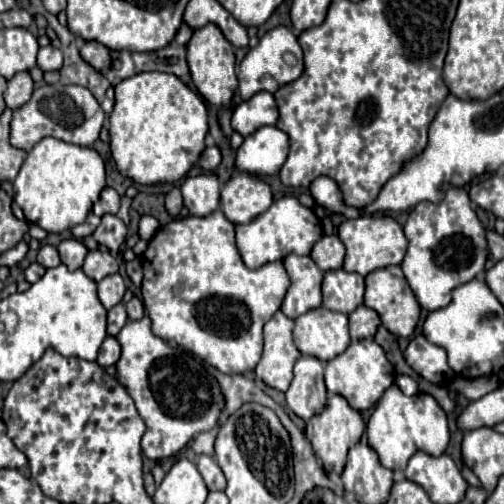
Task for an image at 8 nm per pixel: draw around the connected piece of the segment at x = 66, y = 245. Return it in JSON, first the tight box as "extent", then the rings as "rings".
{"extent":[59,239,87,271],"rings":[[[67,239],[59,243],[59,255],[61,255],[61,263],[67,265],[67,269],[75,271],[83,267],[85,255],[87,255],[87,247],[79,241],[79,239]]]}

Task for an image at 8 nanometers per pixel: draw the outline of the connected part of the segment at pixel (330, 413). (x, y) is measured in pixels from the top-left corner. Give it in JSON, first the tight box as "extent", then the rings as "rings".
{"extent":[305,395,365,473],"rings":[[[329,395],[327,403],[325,403],[325,409],[319,415],[311,417],[307,421],[307,427],[305,427],[305,435],[311,441],[311,445],[315,449],[315,455],[321,459],[325,471],[335,471],[335,473],[343,471],[347,451],[349,451],[349,447],[353,447],[361,439],[363,431],[365,431],[363,417],[359,415],[359,411],[351,409],[347,405],[347,401],[339,395]]]}

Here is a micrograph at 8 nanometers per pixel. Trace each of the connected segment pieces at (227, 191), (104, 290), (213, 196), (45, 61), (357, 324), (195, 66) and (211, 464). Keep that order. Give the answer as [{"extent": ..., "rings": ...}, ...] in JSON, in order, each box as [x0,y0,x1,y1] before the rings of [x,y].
[{"extent":[221,173,271,223],"rings":[[[235,173],[221,189],[221,209],[231,223],[249,223],[271,203],[269,183],[251,173]]]},{"extent":[97,273,125,309],"rings":[[[119,273],[107,275],[105,279],[101,279],[97,283],[97,289],[99,289],[99,301],[103,303],[105,309],[111,309],[117,303],[121,303],[121,299],[125,295],[125,283]]]},{"extent":[181,173,219,217],"rings":[[[213,173],[187,177],[181,185],[185,207],[191,215],[203,217],[219,207],[219,183]]]},{"extent":[37,45,63,71],"rings":[[[47,45],[47,47],[39,49],[37,67],[41,71],[57,71],[57,69],[61,69],[61,65],[63,65],[63,53],[57,47]]]},{"extent":[349,305,379,339],"rings":[[[359,305],[351,315],[349,315],[349,333],[351,333],[351,339],[365,339],[365,337],[373,337],[377,327],[379,327],[379,315],[365,307],[365,305]]]},{"extent":[187,23,237,109],"rings":[[[213,23],[193,31],[191,41],[187,43],[187,63],[191,71],[193,85],[197,91],[211,103],[223,109],[229,109],[231,97],[237,89],[237,77],[235,77],[235,53],[233,45],[223,37],[221,29]]]},{"extent":[197,455,225,491],"rings":[[[199,455],[197,459],[197,469],[207,485],[209,491],[223,491],[225,489],[225,477],[223,477],[223,471],[219,469],[217,461],[209,455]]]}]

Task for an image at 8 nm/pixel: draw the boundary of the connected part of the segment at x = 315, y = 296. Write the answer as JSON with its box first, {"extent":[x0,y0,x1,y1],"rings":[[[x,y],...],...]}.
{"extent":[281,255,323,319],"rings":[[[287,255],[283,259],[291,285],[283,300],[281,311],[295,319],[309,309],[321,305],[321,281],[323,271],[309,255]]]}

